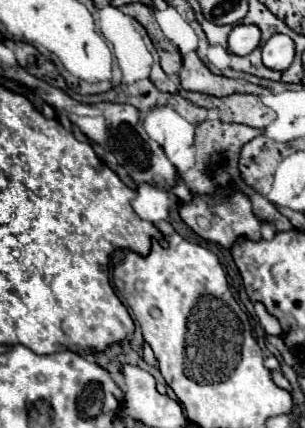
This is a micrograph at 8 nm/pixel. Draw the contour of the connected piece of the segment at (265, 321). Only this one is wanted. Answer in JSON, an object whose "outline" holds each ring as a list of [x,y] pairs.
{"outline":[[[256,302],[256,304],[254,304],[254,310],[256,310],[258,318],[260,318],[260,324],[264,326],[264,330],[266,330],[268,334],[274,334],[274,336],[280,336],[280,334],[282,334],[282,328],[280,328],[278,320],[276,320],[272,314],[268,314],[268,310],[264,308],[262,302]]]}

